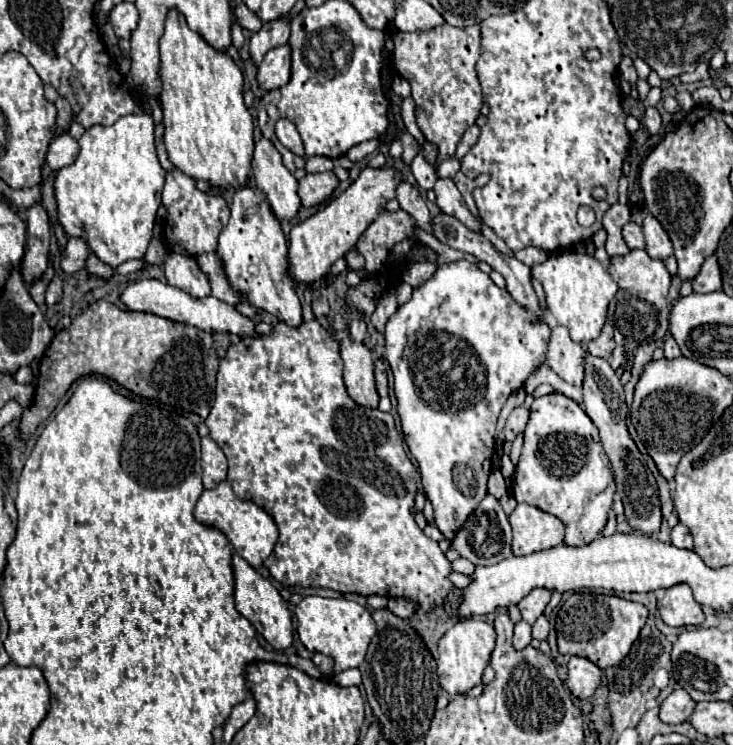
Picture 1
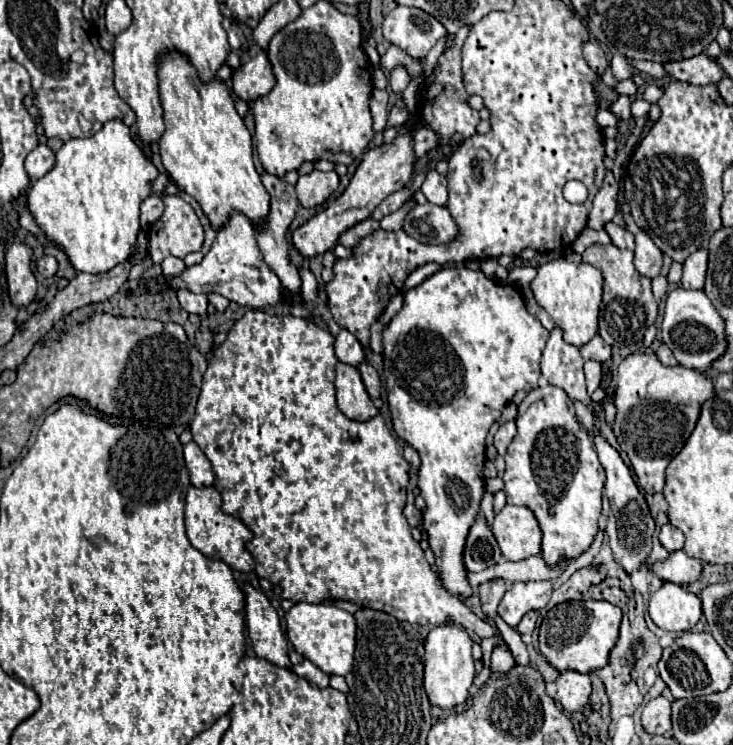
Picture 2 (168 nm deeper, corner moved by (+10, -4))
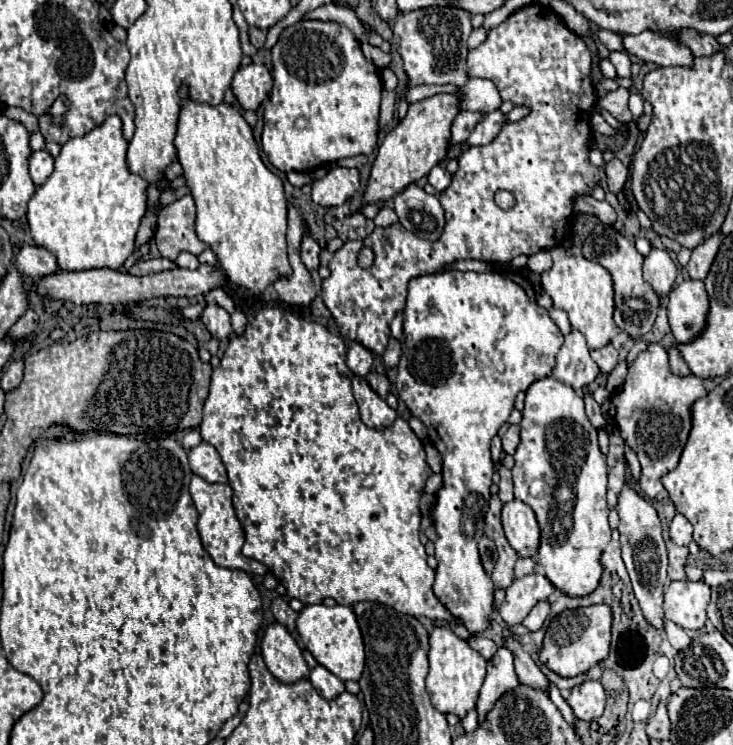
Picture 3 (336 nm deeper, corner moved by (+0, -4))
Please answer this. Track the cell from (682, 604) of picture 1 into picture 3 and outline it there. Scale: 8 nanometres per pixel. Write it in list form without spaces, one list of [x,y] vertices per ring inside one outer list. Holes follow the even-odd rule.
[[[671,582],[665,590],[665,620],[675,622],[681,628],[699,630],[703,628],[707,616],[705,608],[709,604],[711,588],[705,582]]]

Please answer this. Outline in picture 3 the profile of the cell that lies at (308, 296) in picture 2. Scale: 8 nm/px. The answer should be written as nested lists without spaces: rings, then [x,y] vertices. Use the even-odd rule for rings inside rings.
[[[305,236],[301,244],[301,260],[309,272],[319,268],[319,254],[321,254],[321,248],[309,236]]]

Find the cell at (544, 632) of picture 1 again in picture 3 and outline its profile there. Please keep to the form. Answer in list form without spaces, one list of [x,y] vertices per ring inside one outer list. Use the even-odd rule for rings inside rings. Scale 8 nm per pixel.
[[[539,602],[539,604],[529,612],[529,616],[523,620],[523,626],[525,626],[527,630],[531,630],[531,632],[537,632],[537,630],[543,626],[543,622],[545,622],[547,616],[549,616],[549,602]]]

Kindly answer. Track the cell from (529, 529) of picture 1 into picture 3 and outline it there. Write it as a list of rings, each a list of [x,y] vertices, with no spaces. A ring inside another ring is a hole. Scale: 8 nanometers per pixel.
[[[521,500],[507,502],[503,506],[503,528],[513,550],[525,558],[535,556],[539,550],[539,524],[535,512]]]

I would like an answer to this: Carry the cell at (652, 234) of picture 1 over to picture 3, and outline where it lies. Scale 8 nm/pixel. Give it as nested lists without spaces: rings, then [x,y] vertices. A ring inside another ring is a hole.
[[[651,248],[649,256],[645,258],[643,264],[643,278],[653,286],[653,290],[661,296],[667,294],[673,288],[677,276],[677,268],[669,254],[659,248]]]

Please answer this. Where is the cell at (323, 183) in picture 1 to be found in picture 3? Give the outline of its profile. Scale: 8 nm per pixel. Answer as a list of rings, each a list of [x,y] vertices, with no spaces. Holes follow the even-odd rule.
[[[333,168],[333,170],[327,172],[325,178],[315,180],[315,182],[311,184],[311,198],[313,198],[315,204],[325,206],[325,208],[329,208],[329,206],[341,206],[341,204],[345,204],[357,190],[359,190],[359,172],[357,172],[357,168]]]

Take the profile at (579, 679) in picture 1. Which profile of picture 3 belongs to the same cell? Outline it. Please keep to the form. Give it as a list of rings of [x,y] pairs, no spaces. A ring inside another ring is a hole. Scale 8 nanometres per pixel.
[[[585,680],[573,686],[567,704],[579,720],[597,720],[605,708],[605,690],[599,680]]]

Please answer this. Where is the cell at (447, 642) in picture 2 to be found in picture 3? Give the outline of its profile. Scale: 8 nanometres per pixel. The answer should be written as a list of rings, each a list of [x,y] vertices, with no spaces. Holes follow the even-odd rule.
[[[435,628],[429,636],[429,674],[427,674],[427,692],[433,706],[443,714],[455,714],[463,718],[469,710],[475,708],[481,684],[485,680],[487,660],[473,650],[467,640],[459,638],[451,628]]]

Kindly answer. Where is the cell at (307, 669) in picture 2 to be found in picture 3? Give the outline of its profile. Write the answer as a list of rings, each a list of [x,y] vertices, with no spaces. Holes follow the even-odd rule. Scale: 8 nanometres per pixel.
[[[317,666],[315,670],[311,670],[309,680],[311,680],[311,684],[315,686],[315,690],[317,690],[323,698],[327,698],[327,700],[339,696],[339,694],[345,690],[343,682],[341,682],[335,674],[331,674],[325,666]]]

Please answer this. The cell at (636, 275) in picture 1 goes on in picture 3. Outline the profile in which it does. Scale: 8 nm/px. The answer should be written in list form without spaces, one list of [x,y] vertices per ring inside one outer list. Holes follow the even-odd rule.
[[[599,222],[595,226],[595,230],[583,242],[583,256],[587,260],[599,262],[601,266],[605,266],[609,270],[609,274],[613,276],[613,284],[615,284],[615,316],[613,316],[613,320],[623,334],[627,334],[633,340],[641,340],[655,324],[657,310],[659,310],[659,296],[641,276],[643,256],[637,252],[635,244],[631,240],[627,240],[613,226]]]

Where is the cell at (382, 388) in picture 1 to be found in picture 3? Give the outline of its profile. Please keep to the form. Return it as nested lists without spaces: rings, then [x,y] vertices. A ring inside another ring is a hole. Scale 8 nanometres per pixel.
[[[373,370],[373,372],[369,372],[369,374],[365,376],[365,380],[371,384],[371,388],[373,388],[381,398],[387,398],[387,394],[389,394],[389,380],[387,380],[385,374],[377,374],[377,372]]]

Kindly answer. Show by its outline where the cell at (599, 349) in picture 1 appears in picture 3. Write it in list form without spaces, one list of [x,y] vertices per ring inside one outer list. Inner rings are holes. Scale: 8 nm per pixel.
[[[607,344],[603,348],[591,350],[591,358],[597,362],[597,366],[601,368],[603,374],[609,374],[619,362],[619,352],[613,348],[613,344]]]

